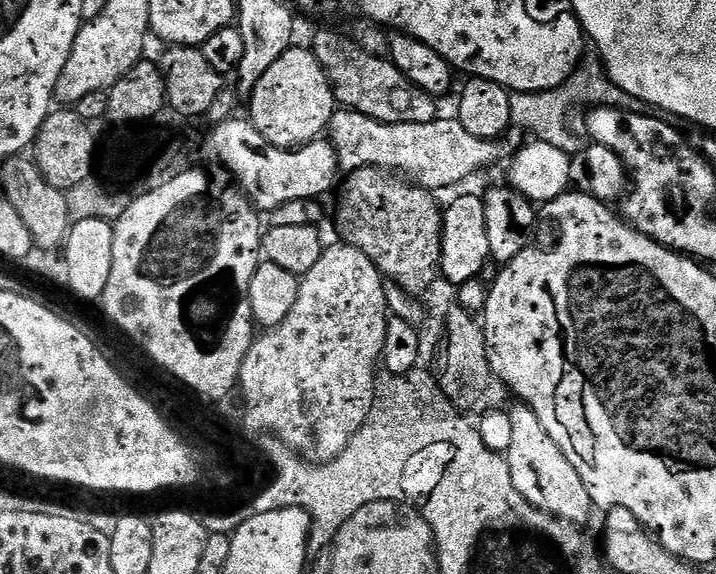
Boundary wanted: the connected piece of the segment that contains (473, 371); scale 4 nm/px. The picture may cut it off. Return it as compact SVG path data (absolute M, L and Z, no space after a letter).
M452 306L444 316L444 345L440 348L434 375L448 401L460 410L468 410L475 400L482 399L488 383L493 383L484 325L473 313L462 310L459 306Z

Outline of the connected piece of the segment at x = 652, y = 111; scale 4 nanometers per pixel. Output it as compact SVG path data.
M581 59L576 69L562 82L562 86L551 88L545 92L512 92L509 98L510 118L517 129L525 130L531 137L546 142L550 146L558 146L558 150L569 154L581 151L582 143L568 129L568 115L575 108L591 110L594 108L617 108L623 112L643 112L646 118L661 118L660 109L644 104L638 98L626 94L608 77L608 69L599 59Z

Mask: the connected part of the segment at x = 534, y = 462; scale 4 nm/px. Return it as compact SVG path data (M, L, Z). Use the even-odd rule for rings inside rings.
M516 402L513 408L507 409L507 414L510 418L510 450L506 453L506 459L510 466L510 478L514 478L514 487L517 488L518 494L522 494L522 498L526 498L526 502L530 502L538 510L549 512L559 520L579 526L587 525L587 520L591 518L592 512L594 513L594 505L578 470L570 466L570 458L566 458L558 442L554 442L554 438L546 434L546 426L538 422L538 414L534 414L534 410L527 404Z

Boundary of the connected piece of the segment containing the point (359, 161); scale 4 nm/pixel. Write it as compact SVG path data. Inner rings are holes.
M340 108L333 112L330 118L326 129L326 139L335 150L341 169L345 173L363 168L383 168L411 178L422 188L437 190L436 188L452 188L455 184L462 183L467 176L472 176L475 172L498 163L499 160L507 161L509 157L520 151L526 136L523 131L509 130L499 139L483 140L465 130L456 118L451 118L451 120L437 118L425 124L387 124L378 122L366 114L358 114L349 108Z

